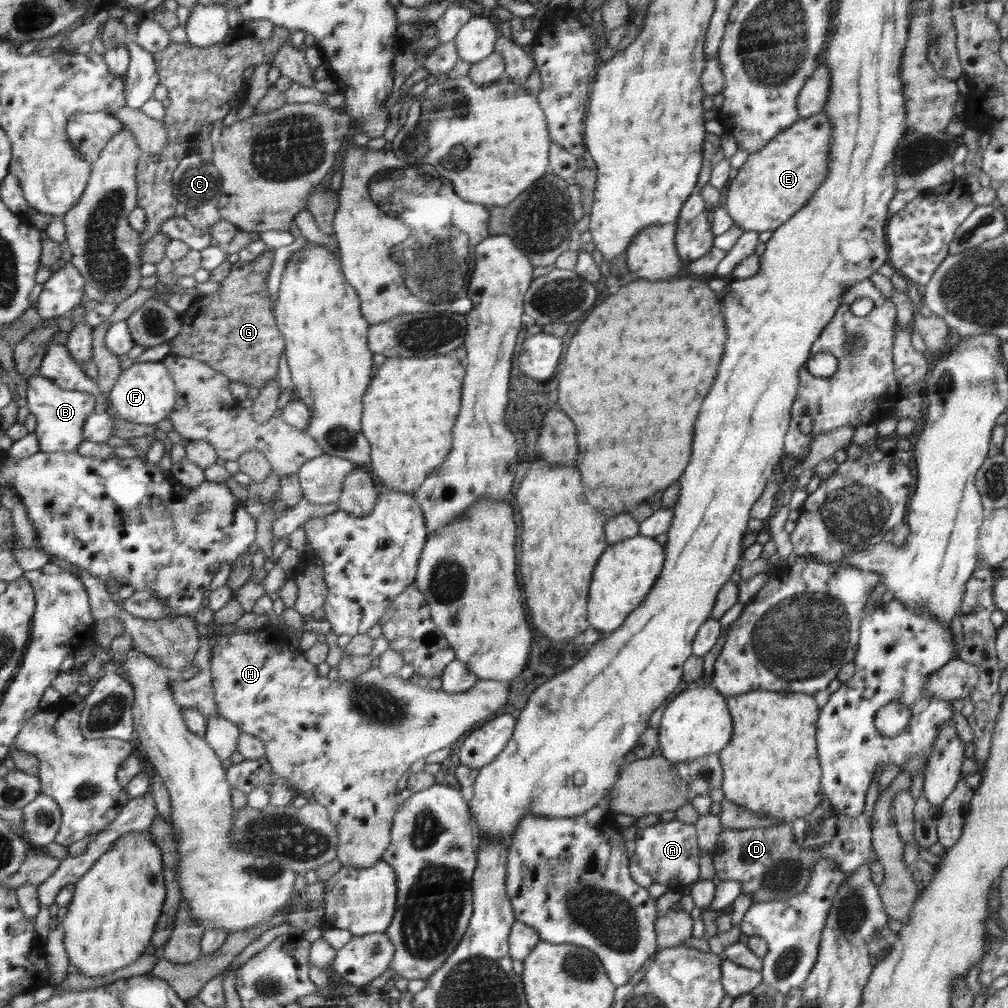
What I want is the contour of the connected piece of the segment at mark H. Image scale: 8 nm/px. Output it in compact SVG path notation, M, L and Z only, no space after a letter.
M263 629L255 633L242 633L238 631L233 635L222 635L217 644L214 645L211 657L211 671L214 676L214 687L217 694L218 708L220 714L232 722L238 723L244 733L252 734L263 739L266 744L266 757L271 765L271 770L281 776L294 787L298 792L312 790L313 797L318 804L326 808L331 823L335 824L339 839L337 848L337 858L341 866L353 866L358 868L370 868L378 861L382 860L381 856L389 847L391 841L391 826L397 808L401 801L396 794L396 784L406 774L410 764L414 764L420 758L426 758L432 752L450 747L452 742L456 742L464 732L468 732L474 724L482 722L490 714L494 714L502 704L508 700L508 690L510 682L479 679L474 686L466 689L464 692L449 693L448 691L437 689L434 690L425 685L425 683L412 684L412 682L402 680L398 674L382 676L378 667L370 667L362 678L354 682L329 682L326 676L320 676L313 671L314 665L307 661L305 654L300 649L289 650L288 645L284 644L284 638L276 638L276 634L266 634Z

